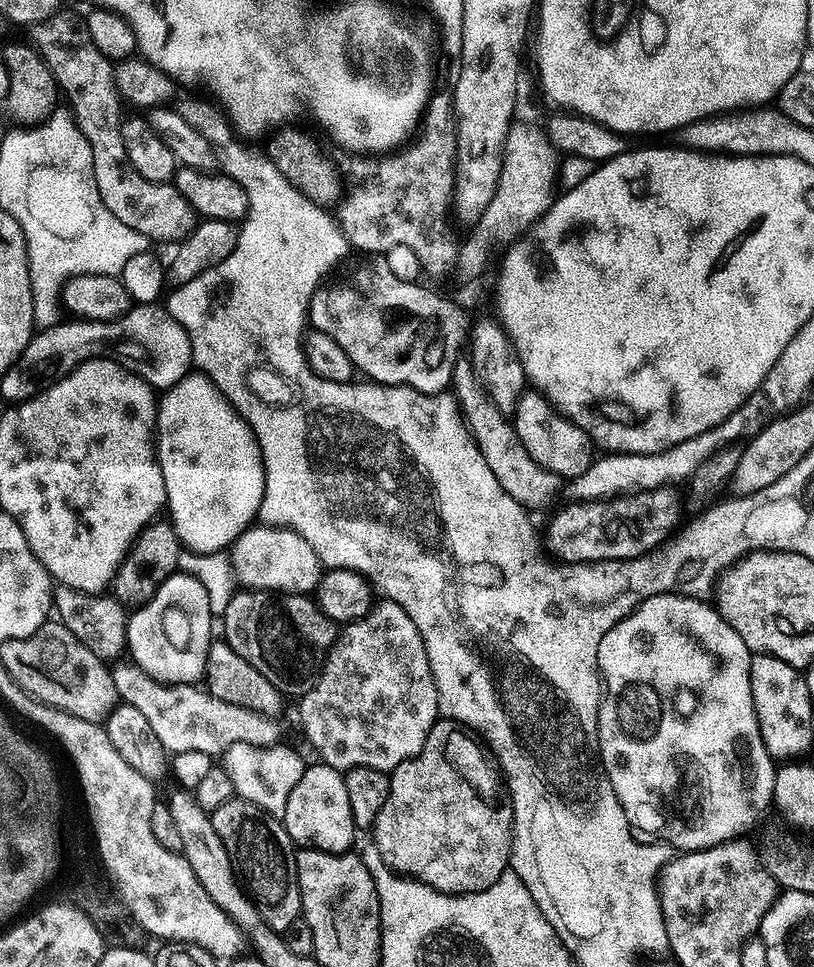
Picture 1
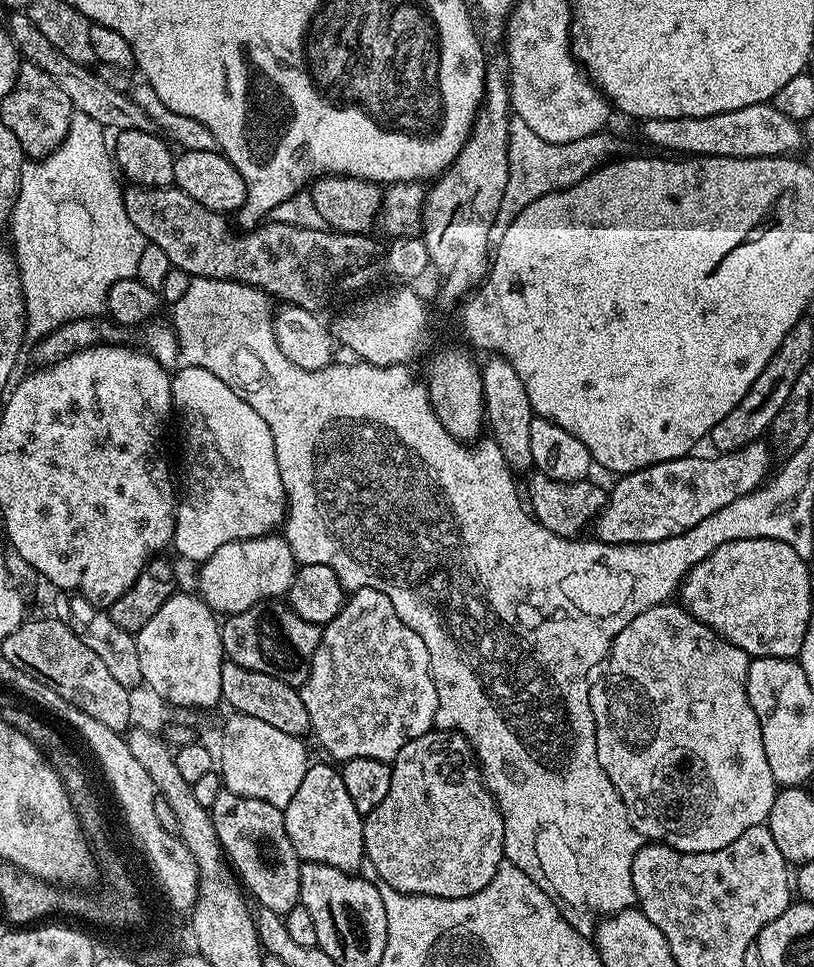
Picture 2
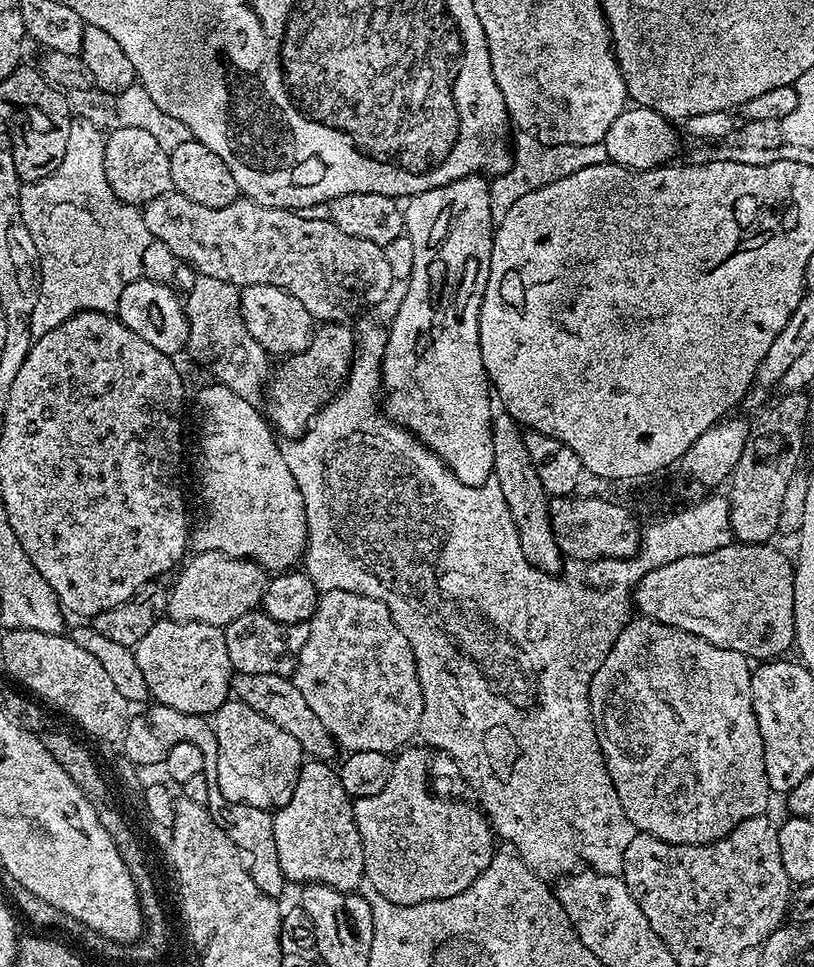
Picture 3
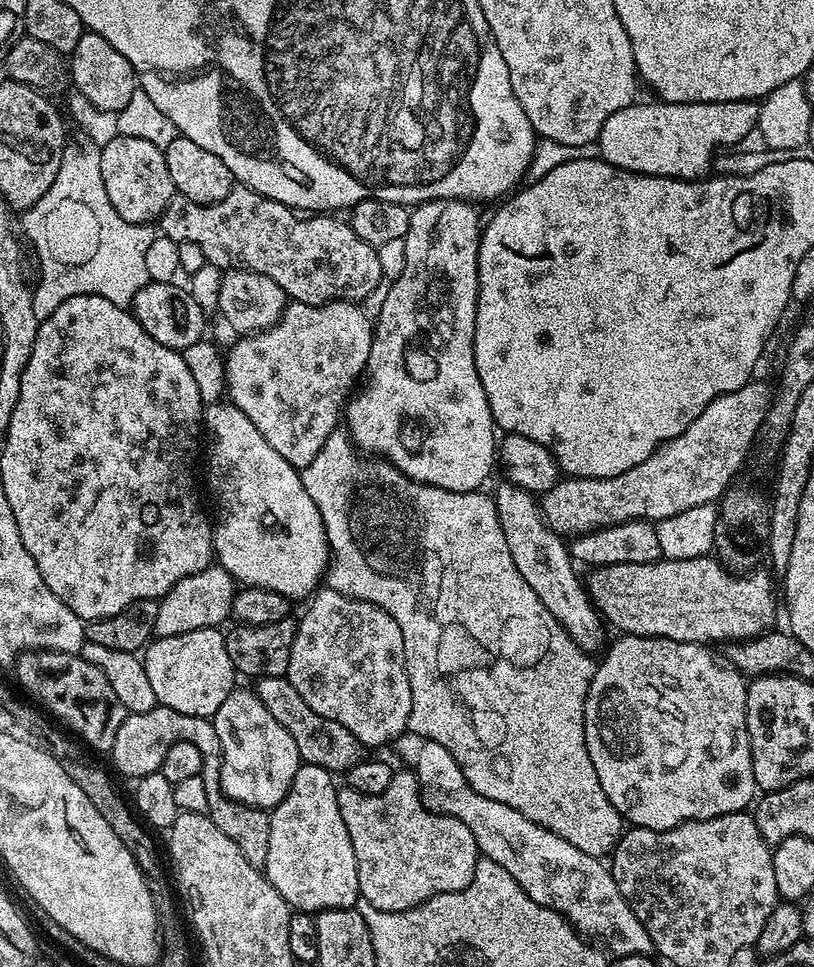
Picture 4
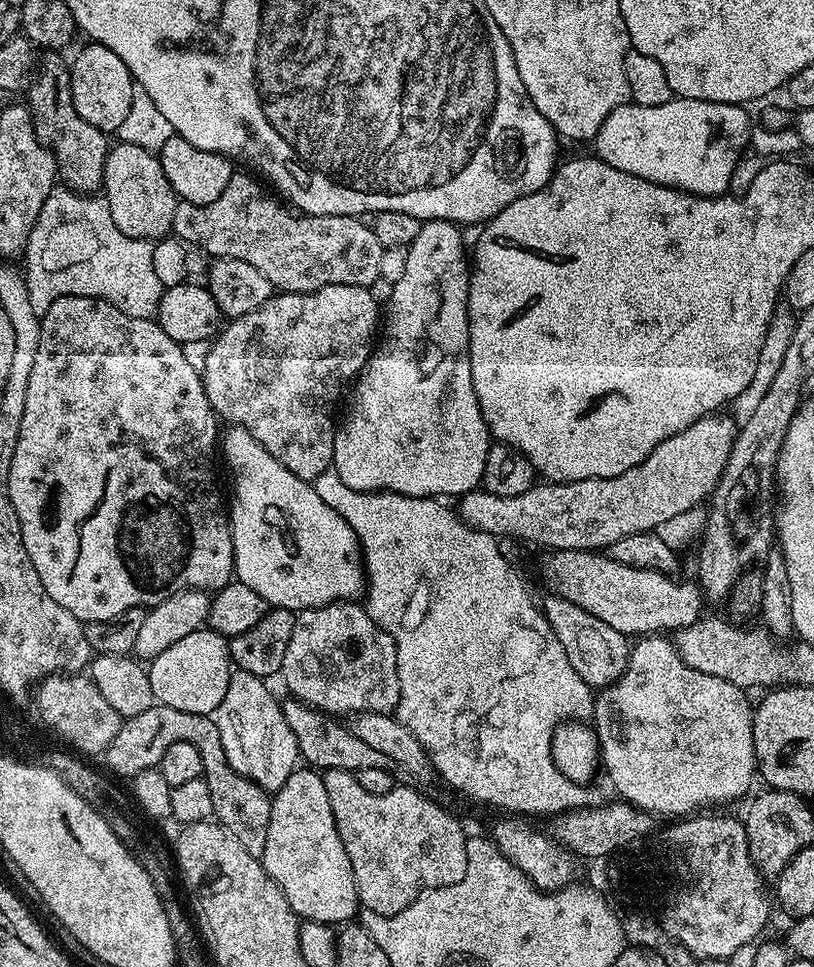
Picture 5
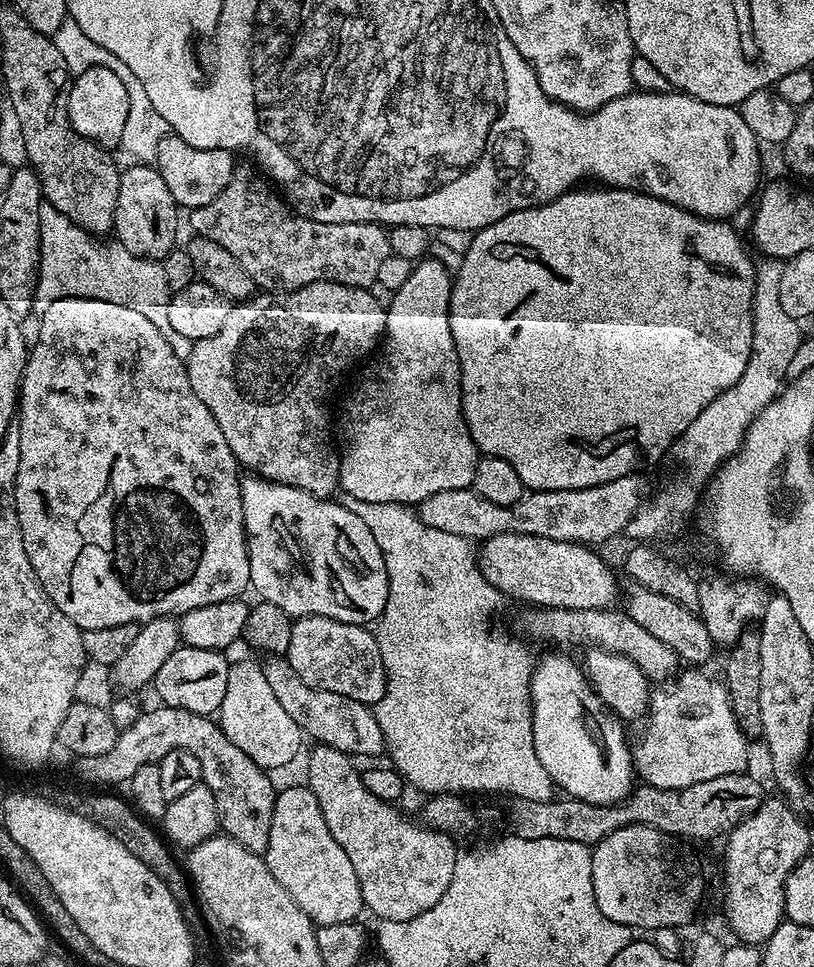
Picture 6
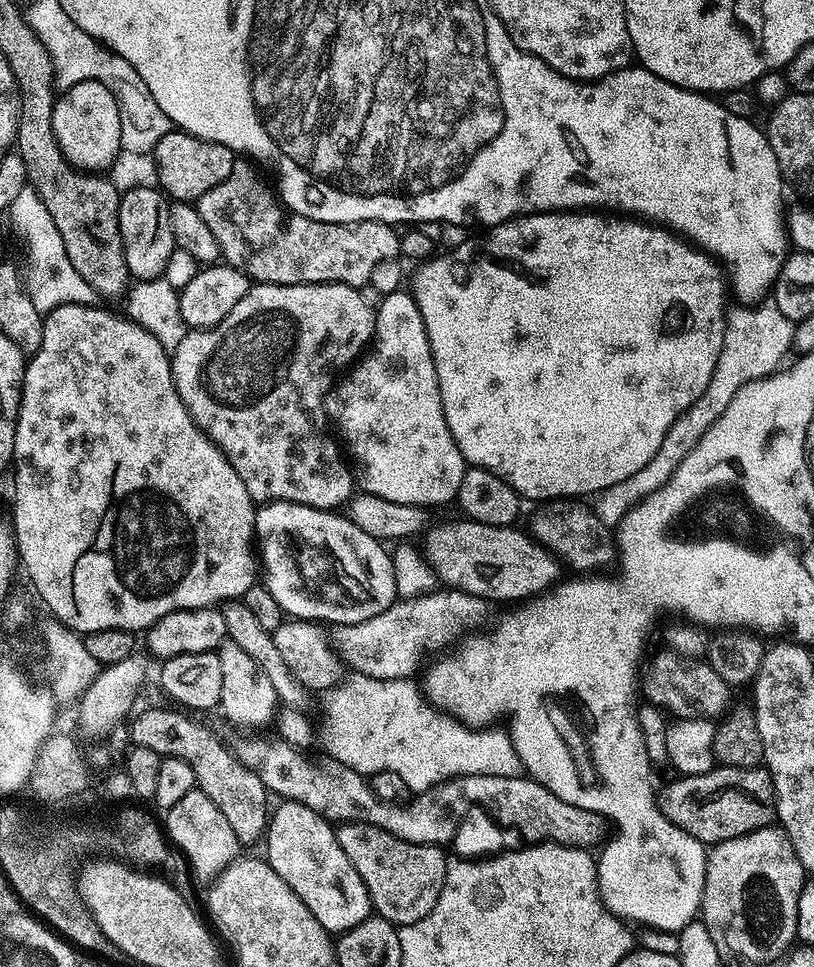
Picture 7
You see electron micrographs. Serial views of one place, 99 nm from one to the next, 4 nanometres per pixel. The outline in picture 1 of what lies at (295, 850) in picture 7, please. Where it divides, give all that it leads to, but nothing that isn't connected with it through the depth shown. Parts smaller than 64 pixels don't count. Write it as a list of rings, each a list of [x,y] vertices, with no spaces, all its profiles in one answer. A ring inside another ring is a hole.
[[[323,762],[309,763],[298,786],[290,790],[282,819],[293,844],[300,848],[317,848],[323,852],[347,852],[356,840],[358,829],[350,814],[350,797],[346,795],[344,772]]]

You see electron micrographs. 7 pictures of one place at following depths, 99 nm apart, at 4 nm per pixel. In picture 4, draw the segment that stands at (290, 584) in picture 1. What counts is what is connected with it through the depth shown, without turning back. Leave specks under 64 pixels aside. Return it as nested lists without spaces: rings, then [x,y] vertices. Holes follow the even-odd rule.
[[[209,566],[198,574],[182,578],[158,600],[156,636],[173,636],[190,630],[220,628],[224,619],[232,616],[232,603],[238,591],[237,581],[219,566]]]

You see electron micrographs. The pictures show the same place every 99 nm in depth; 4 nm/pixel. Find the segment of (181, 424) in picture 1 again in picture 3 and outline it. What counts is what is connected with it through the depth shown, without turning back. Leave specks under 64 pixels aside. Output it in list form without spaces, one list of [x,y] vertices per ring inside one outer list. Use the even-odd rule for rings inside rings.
[[[211,383],[200,392],[200,496],[204,499],[204,517],[197,528],[195,525],[191,529],[191,547],[196,552],[221,552],[239,560],[252,560],[272,574],[295,569],[308,546],[306,510],[298,482],[294,482],[294,474],[286,466],[265,413],[224,384]]]

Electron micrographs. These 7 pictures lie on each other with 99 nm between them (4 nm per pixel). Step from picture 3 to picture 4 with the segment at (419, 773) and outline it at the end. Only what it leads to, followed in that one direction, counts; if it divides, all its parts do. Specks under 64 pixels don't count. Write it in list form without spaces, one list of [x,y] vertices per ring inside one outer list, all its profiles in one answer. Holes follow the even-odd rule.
[[[410,770],[403,771],[393,771],[390,786],[386,786],[382,794],[362,794],[347,786],[338,791],[338,810],[342,810],[342,822],[346,822],[346,830],[354,846],[354,858],[358,858],[360,900],[370,902],[370,906],[378,906],[378,910],[383,912],[405,912],[417,908],[431,896],[457,892],[470,886],[482,859],[474,834],[470,834],[470,826],[466,826],[466,822],[458,822],[458,818],[426,810],[416,775]]]

